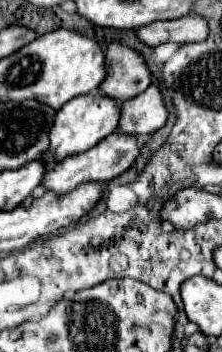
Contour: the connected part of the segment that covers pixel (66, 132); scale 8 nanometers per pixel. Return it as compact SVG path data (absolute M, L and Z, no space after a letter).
M99 92L81 94L73 100L69 100L67 104L63 104L61 110L57 112L57 120L55 120L53 132L51 132L51 146L43 158L49 164L53 164L53 162L61 162L67 156L81 154L85 150L93 148L103 138L107 138L109 134L113 134L119 128L119 120L121 120L121 102L117 102L109 96L103 96Z

